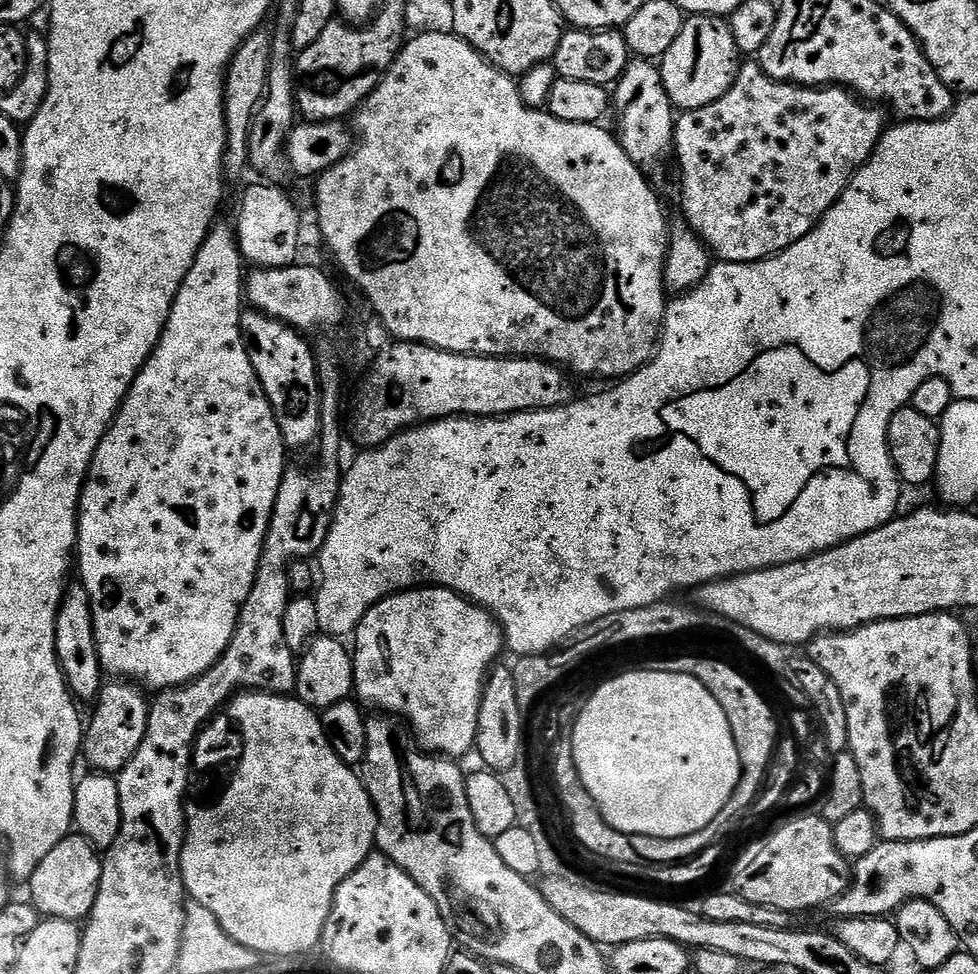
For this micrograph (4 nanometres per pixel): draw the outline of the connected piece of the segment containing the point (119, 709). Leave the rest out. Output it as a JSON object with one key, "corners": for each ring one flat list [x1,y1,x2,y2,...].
{"corners":[[108,682,100,689,94,701,96,709,92,721,87,721,82,745,82,760,89,764,92,772,118,774,134,758,142,738,146,738,149,697,143,687,132,682]]}

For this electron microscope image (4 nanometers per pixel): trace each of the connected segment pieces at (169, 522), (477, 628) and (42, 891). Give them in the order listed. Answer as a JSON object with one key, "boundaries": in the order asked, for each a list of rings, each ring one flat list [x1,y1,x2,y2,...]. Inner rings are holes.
{"boundaries":[[[213,227,198,250,194,266,190,266,174,298,174,306,170,310,170,318,166,322,162,338,152,351,152,357,148,359,146,366,142,366,138,378,134,378,122,406,116,411,108,433,104,435,94,454,88,480,80,495,80,521,74,556,78,561,78,572,80,568,79,583,83,584,92,607,100,667,109,677,127,678,148,690,178,688,191,680,197,680,218,662,218,658,222,658,222,654,230,646,230,638,234,638,240,611,254,586,274,502,278,498,278,486,286,467,284,439,278,430,274,410,252,365,246,337,240,328,240,300,242,304,242,297,246,292,246,272,245,269,240,269,240,247,235,231,231,227,220,227]],[[421,586,396,592,378,601,365,614,354,633,355,695,361,705,403,718,427,751,461,758,476,747,478,714,484,682,506,648,500,621,486,608,449,588]],[[69,834,65,836,34,870,30,887,30,903,36,907,41,917,49,920,83,921,92,915,92,907,98,898,100,879,102,878,101,853,83,836]]]}

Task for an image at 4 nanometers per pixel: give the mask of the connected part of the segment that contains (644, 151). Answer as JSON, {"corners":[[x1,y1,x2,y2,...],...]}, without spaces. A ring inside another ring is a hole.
{"corners":[[636,58,629,63,614,85,614,112,620,115,618,139,622,150,626,150,628,157,653,185,660,186,664,180,664,163,674,152,678,116,660,69,653,61]]}

